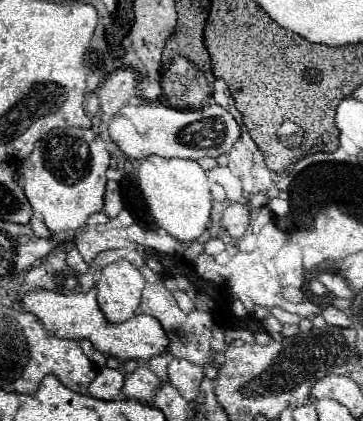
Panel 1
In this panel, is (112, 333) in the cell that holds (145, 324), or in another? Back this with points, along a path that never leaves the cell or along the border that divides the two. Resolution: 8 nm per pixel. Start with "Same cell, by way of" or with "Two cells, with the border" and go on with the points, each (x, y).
Same cell, by way of (124, 334)

